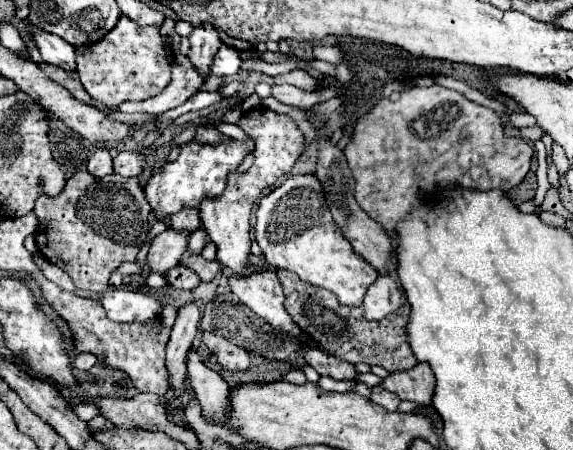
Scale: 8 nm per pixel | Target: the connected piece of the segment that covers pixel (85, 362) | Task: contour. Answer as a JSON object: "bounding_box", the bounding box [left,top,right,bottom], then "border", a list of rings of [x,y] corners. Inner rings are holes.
{"bounding_box":[73,353,97,371],"border":[[[79,353],[79,355],[75,355],[75,359],[73,359],[73,367],[75,367],[77,371],[89,371],[95,363],[97,363],[97,357],[91,355],[91,353]]]}

